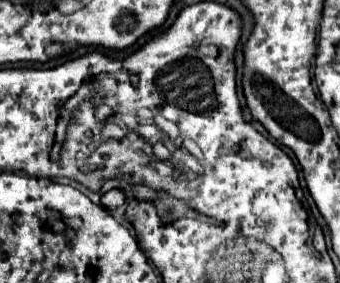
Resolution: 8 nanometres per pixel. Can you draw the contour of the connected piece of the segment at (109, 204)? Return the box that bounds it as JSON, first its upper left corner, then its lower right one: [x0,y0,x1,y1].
[100,189,129,209]

